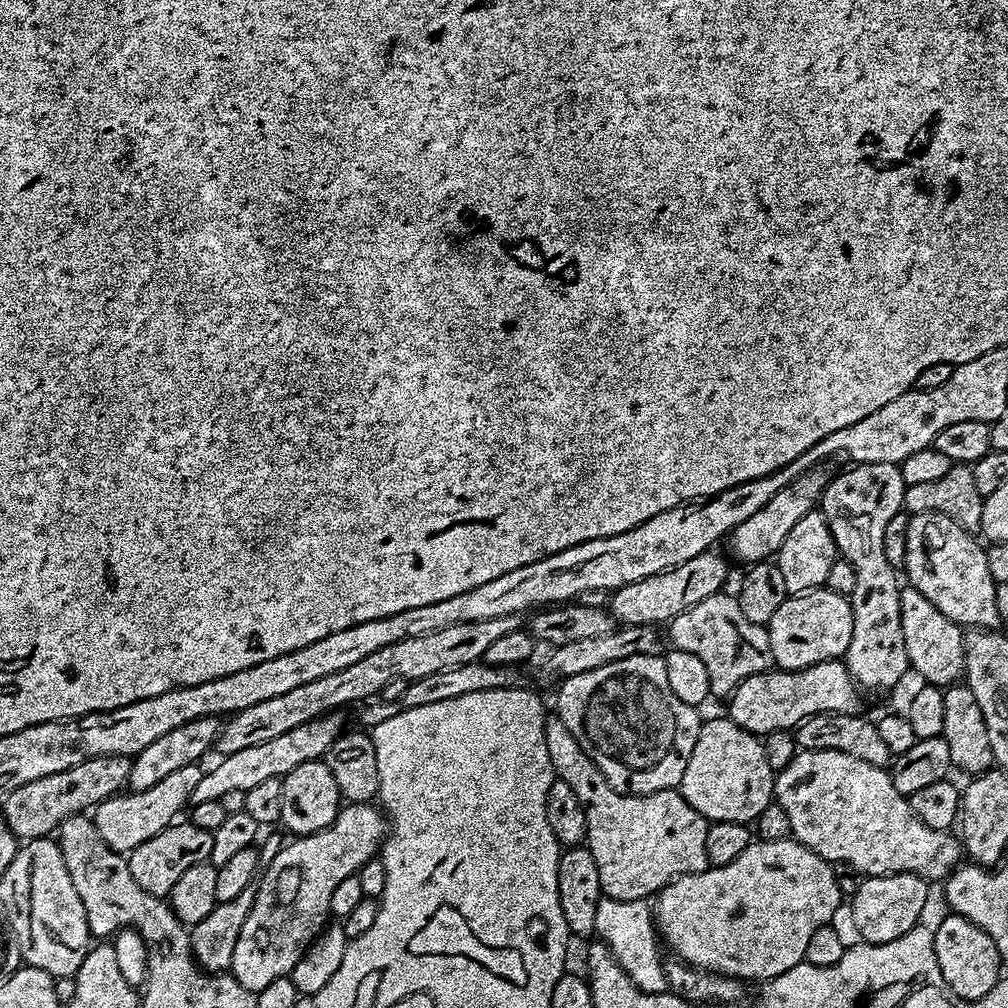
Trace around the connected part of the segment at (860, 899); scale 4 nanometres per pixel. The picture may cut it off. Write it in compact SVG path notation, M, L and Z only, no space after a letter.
M868 878L847 901L848 916L856 931L855 943L861 948L894 946L906 934L921 927L924 916L925 885L911 878Z

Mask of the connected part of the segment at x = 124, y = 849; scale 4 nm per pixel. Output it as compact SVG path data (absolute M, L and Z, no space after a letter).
M189 766L177 770L175 774L170 774L170 778L166 778L166 782L162 782L160 786L153 788L144 796L112 802L104 806L109 808L101 807L92 820L91 831L96 841L110 854L124 858L130 850L134 850L134 846L142 846L142 842L150 842L150 838L162 834L162 830L175 828L187 817L192 804L200 797L198 786L202 786L202 772L198 769L199 767Z

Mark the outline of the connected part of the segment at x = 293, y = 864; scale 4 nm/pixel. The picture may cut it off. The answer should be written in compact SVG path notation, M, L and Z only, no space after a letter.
M300 842L271 857L270 866L262 872L262 882L254 888L254 907L248 912L248 923L242 926L240 940L234 942L234 962L230 973L236 988L260 997L270 986L288 980L304 949L312 943L318 929L329 915L330 889L308 888L308 868L320 860L320 842Z

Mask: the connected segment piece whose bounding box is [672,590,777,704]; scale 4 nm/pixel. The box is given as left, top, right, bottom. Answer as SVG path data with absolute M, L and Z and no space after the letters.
M719 590L707 592L698 602L690 602L686 610L672 620L675 647L690 650L706 666L710 681L709 697L724 704L735 699L740 687L777 667L774 650L770 646L767 627L761 621L746 618L738 606L735 595Z

